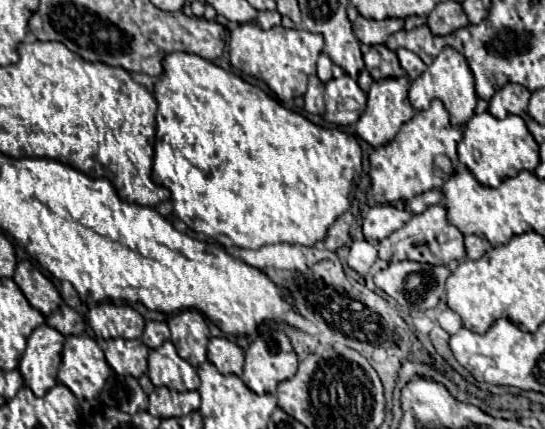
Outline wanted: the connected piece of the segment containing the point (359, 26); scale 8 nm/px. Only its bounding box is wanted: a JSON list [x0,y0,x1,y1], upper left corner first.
[354,16,404,44]

